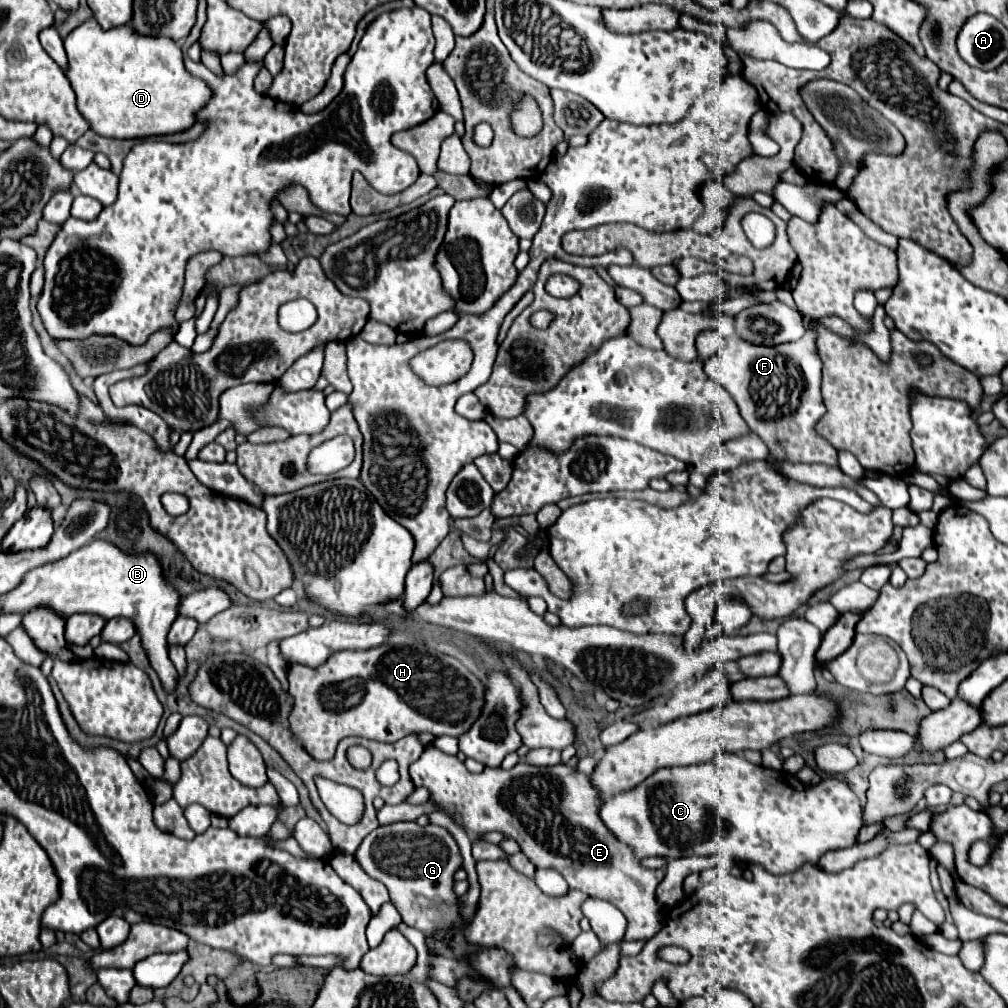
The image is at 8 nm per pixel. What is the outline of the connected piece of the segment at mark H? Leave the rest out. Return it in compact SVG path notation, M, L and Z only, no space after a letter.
M382 644L370 650L334 652L318 668L288 666L288 692L294 698L292 732L314 760L332 760L344 736L396 742L410 732L460 736L482 710L482 682L462 662L424 644Z

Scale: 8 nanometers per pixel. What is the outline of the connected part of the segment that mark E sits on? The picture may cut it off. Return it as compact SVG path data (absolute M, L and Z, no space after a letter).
M426 746L422 758L418 758L416 762L410 764L410 776L412 776L412 782L414 782L416 786L424 786L424 788L428 788L428 790L430 790L430 798L432 798L440 808L444 808L444 810L448 810L452 816L456 816L456 820L458 820L458 822L460 822L470 834L486 834L486 832L492 832L492 830L504 832L508 838L518 840L518 844L522 846L522 852L524 852L524 854L526 854L526 856L538 866L538 868L554 868L556 872L560 872L560 874L564 876L564 880L568 882L568 886L570 886L572 890L580 890L580 892L584 892L586 896L600 898L600 900L606 900L606 902L618 906L618 910L622 910L622 914L624 914L626 920L628 920L628 930L626 930L624 940L644 940L644 942L646 942L646 940L650 940L650 938L652 938L662 926L664 926L664 918L662 918L660 908L658 908L658 902L656 902L656 886L664 880L666 870L644 868L644 866L640 864L640 860L634 856L634 850L632 850L630 846L626 846L624 842L620 842L620 840L618 840L618 838L616 838L616 836L604 826L604 822L600 820L600 814L598 814L598 810L600 810L600 806L602 806L602 798L600 798L596 786L592 784L590 776L580 774L576 768L570 768L570 766L566 766L566 764L554 764L554 766L538 768L538 766L530 766L530 764L526 764L526 762L518 762L512 770L486 768L482 774L472 774L472 772L466 770L464 762L460 762L456 756L444 754L442 750L434 748L434 746Z

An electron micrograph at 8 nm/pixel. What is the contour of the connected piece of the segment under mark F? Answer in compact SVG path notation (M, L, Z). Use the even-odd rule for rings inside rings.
M678 308L662 316L658 336L666 344L666 352L670 356L690 362L698 356L694 346L698 332L708 328L718 330L724 336L726 346L704 362L704 372L730 392L748 428L764 440L770 454L792 464L838 466L838 452L834 448L826 448L824 440L814 432L816 422L826 414L821 394L822 362L816 350L816 332L806 330L800 340L780 346L756 346L736 334L734 316L722 312L712 316L708 312L688 314Z

